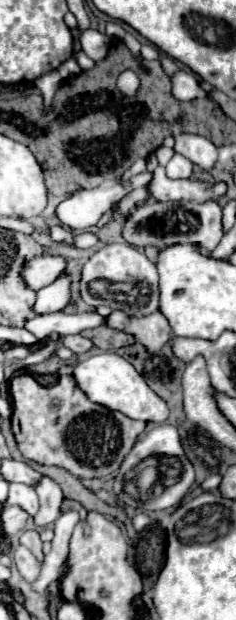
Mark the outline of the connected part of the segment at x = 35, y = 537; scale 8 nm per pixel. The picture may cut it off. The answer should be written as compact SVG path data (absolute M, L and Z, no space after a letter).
M28 529L26 533L22 533L20 543L22 543L22 545L26 545L26 547L36 555L36 559L38 559L38 561L42 561L42 559L44 559L44 555L42 555L42 541L40 541L40 535L38 535L38 531L36 531L36 529Z

